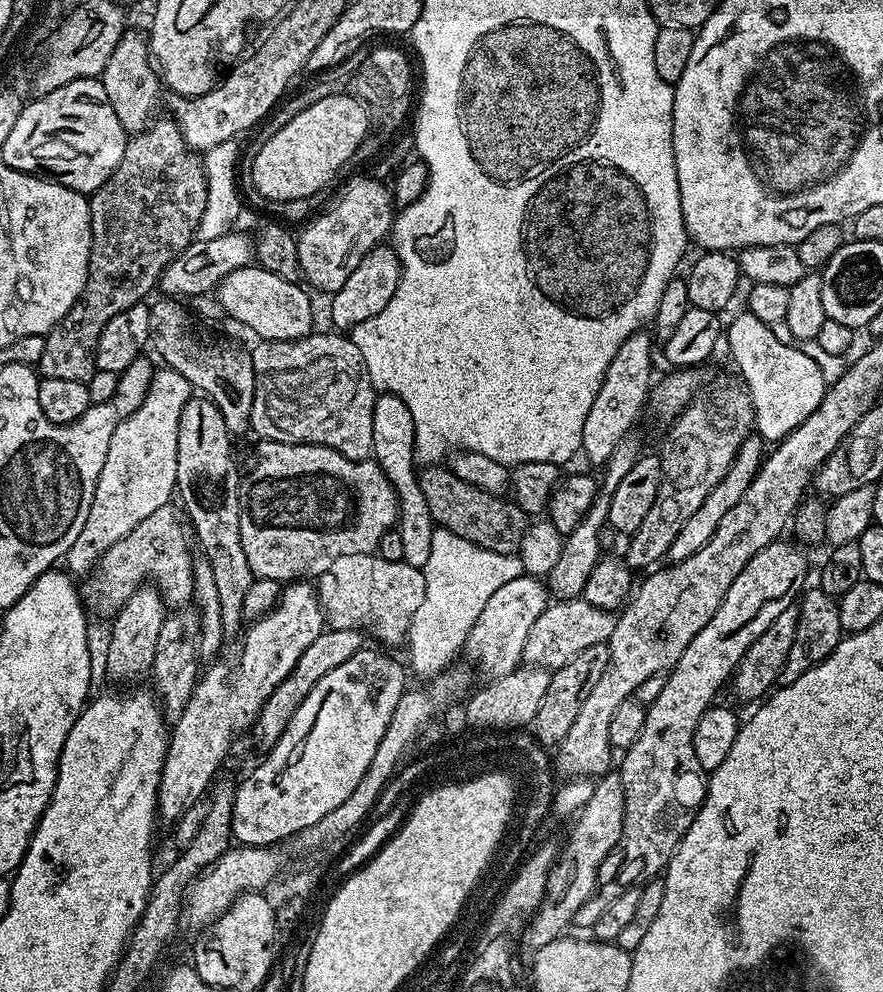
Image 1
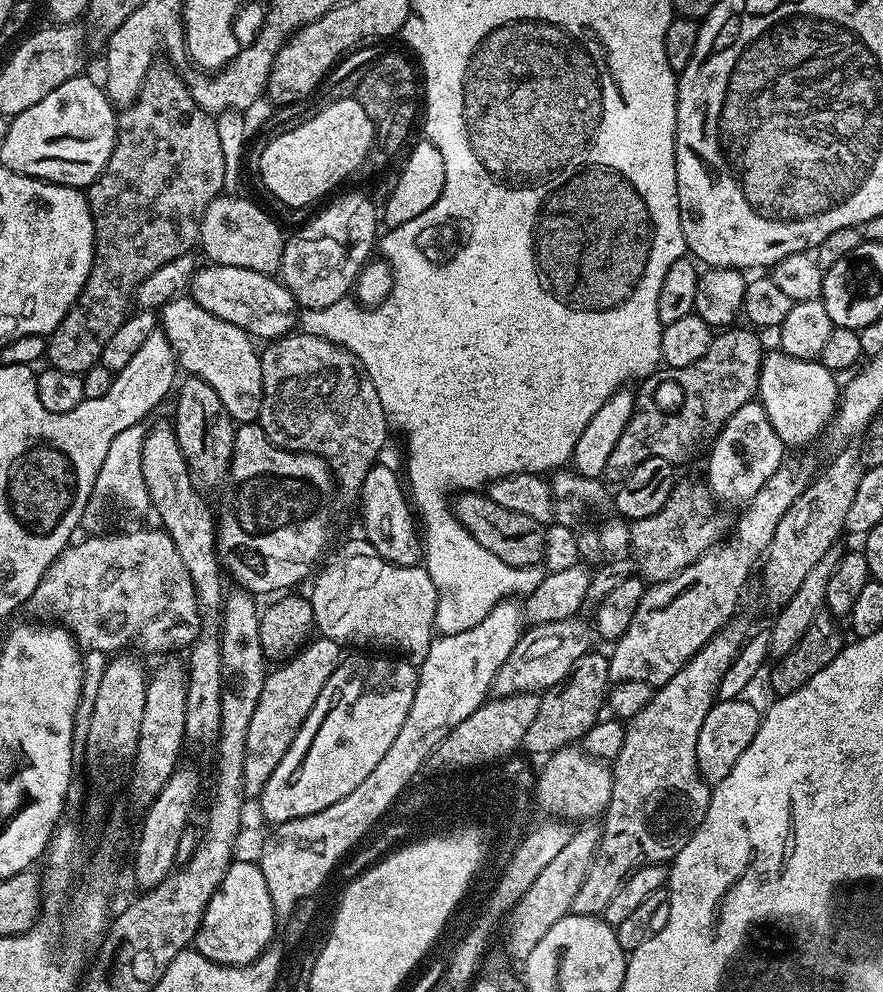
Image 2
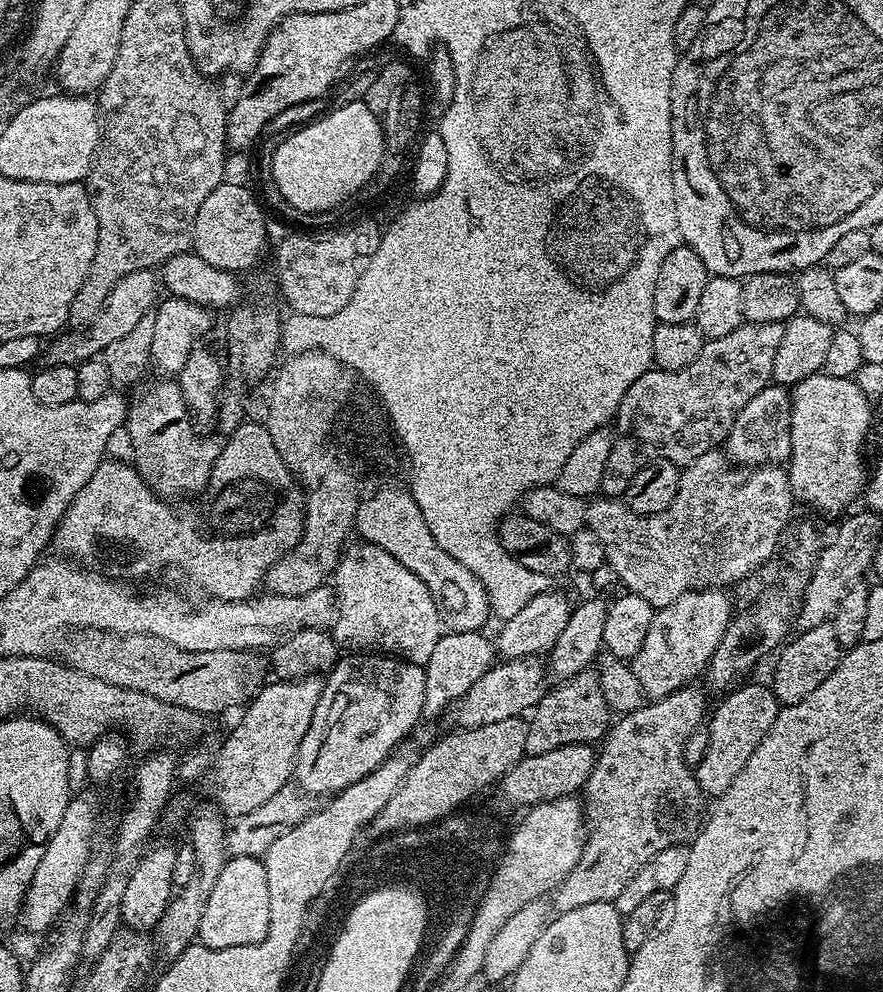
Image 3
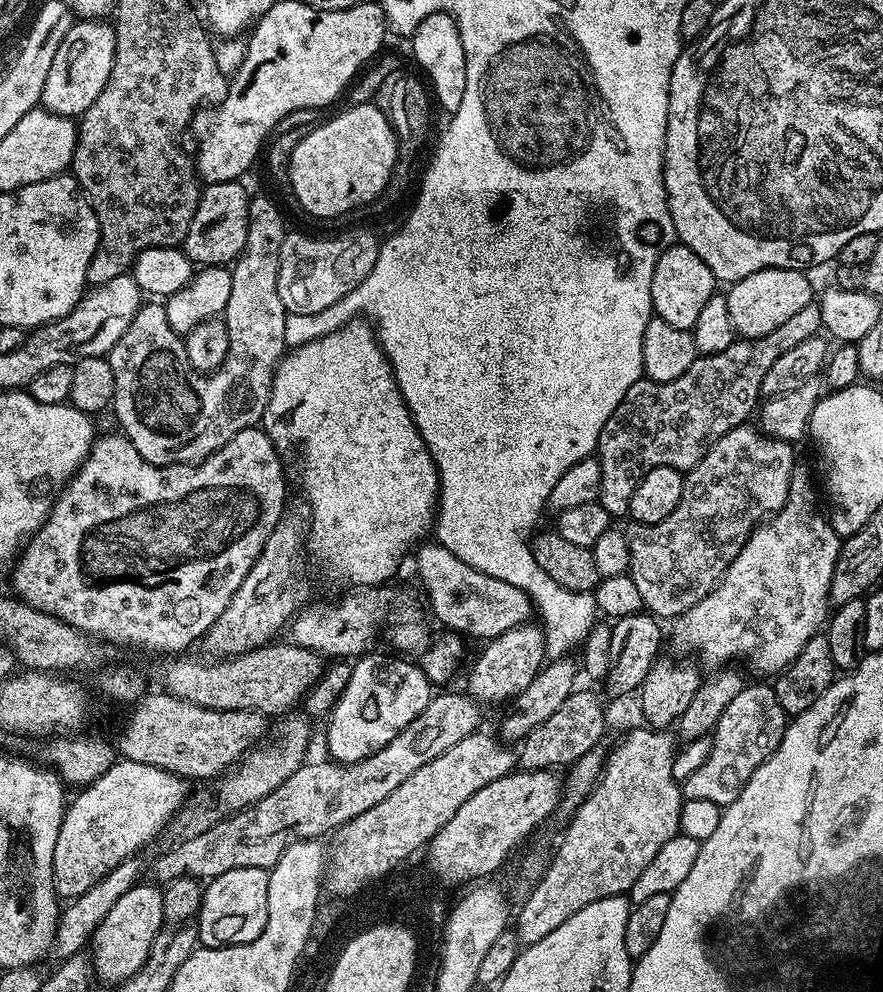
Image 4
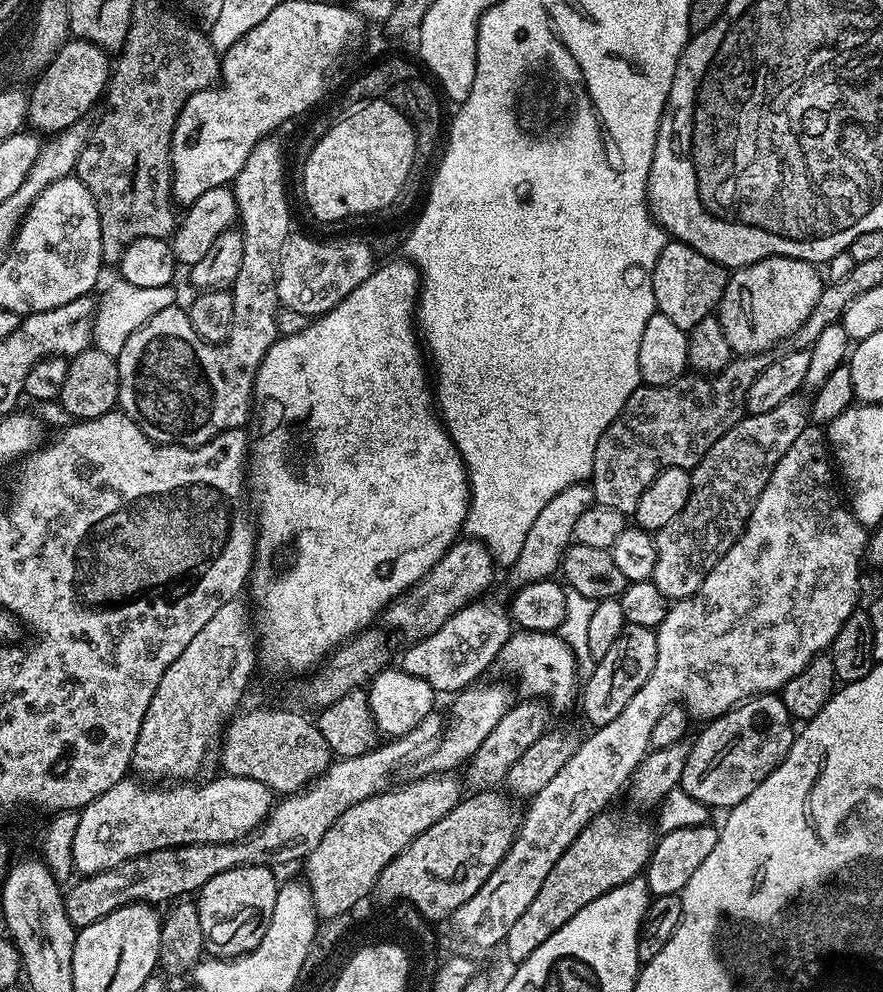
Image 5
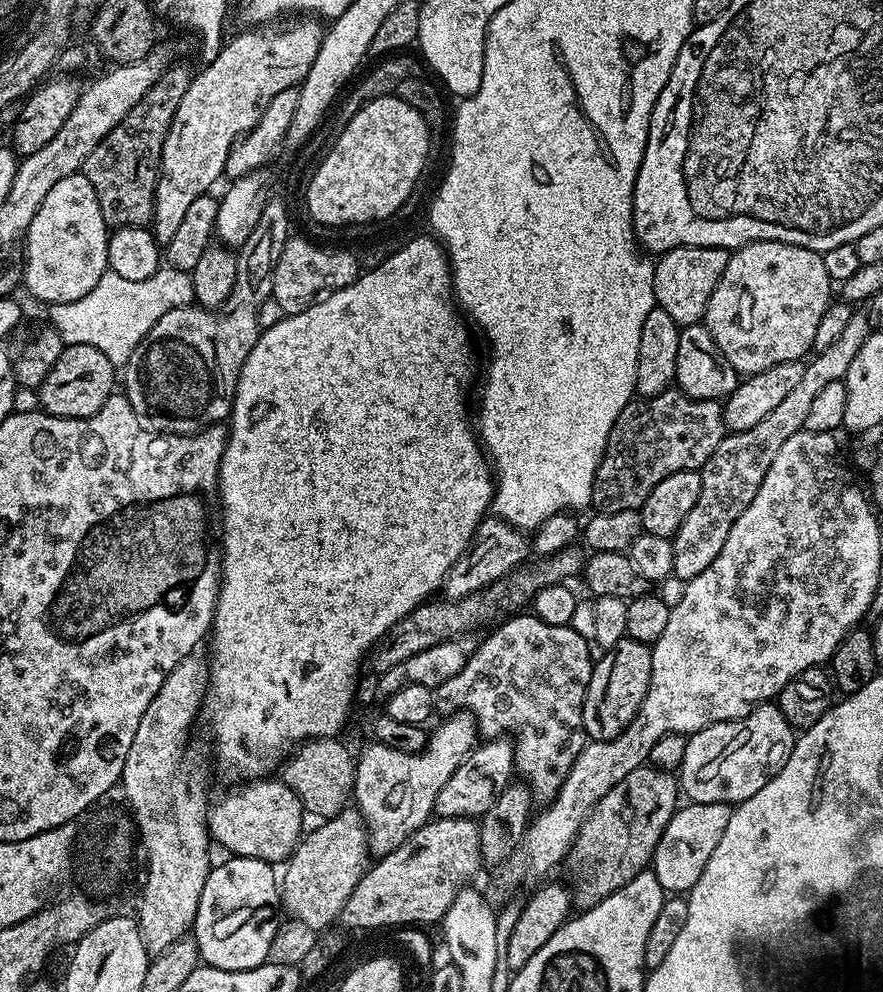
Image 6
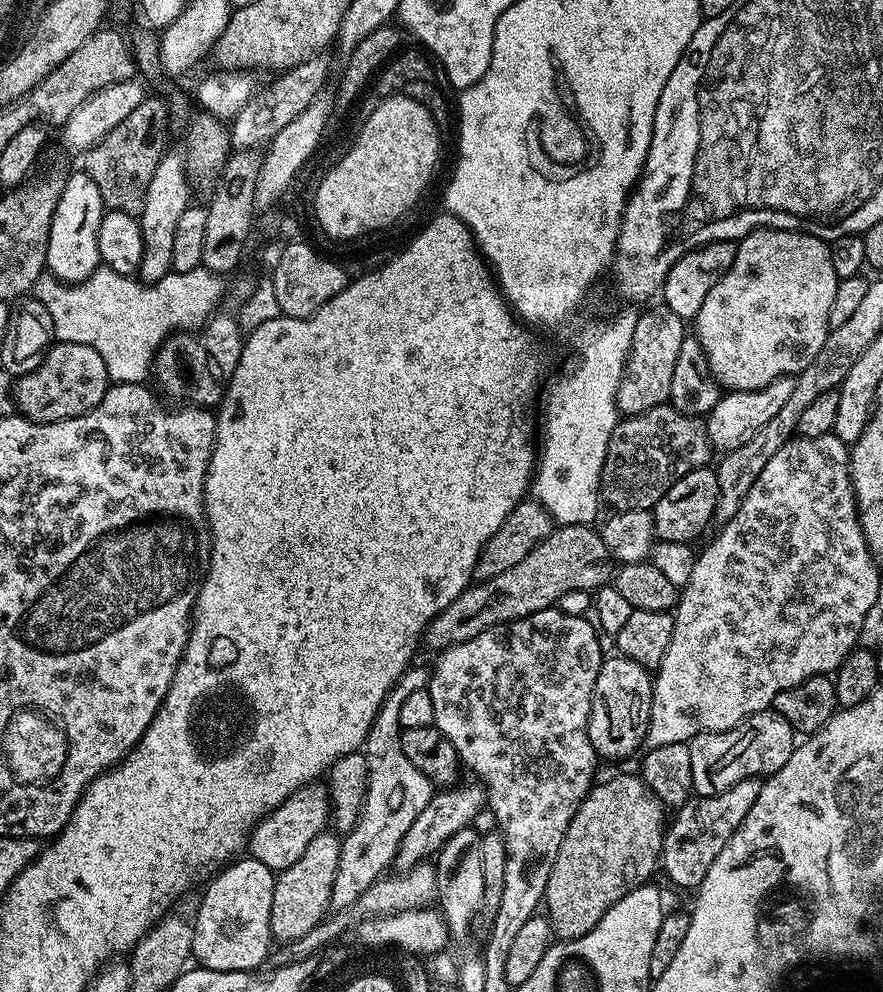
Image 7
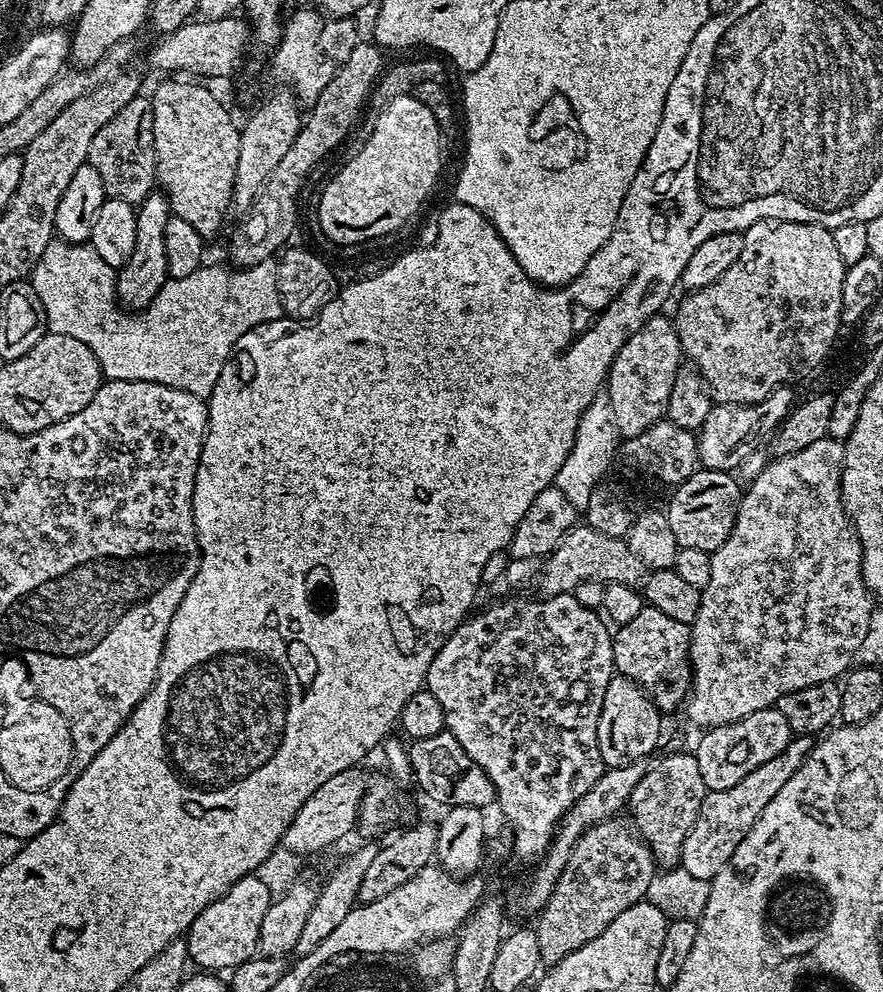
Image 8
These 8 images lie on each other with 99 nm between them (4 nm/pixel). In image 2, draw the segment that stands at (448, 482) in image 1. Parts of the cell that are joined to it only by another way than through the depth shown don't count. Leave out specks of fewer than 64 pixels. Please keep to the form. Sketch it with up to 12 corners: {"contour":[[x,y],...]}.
{"contour":[[459,493],[454,514],[474,542],[515,568],[543,561],[545,529],[496,505]]}

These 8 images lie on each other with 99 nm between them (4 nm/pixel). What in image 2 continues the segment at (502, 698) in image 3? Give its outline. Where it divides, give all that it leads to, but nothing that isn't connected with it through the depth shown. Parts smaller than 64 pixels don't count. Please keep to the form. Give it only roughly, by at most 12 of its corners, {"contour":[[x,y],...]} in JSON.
{"contour":[[580,618],[531,625],[491,695],[543,694],[593,651]]}

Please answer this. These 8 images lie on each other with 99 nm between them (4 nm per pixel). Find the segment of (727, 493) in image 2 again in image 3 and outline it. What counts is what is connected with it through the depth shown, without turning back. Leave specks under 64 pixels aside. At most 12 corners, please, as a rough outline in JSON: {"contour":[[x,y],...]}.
{"contour":[[787,387],[758,390],[734,418],[726,455],[779,465],[792,453]]}

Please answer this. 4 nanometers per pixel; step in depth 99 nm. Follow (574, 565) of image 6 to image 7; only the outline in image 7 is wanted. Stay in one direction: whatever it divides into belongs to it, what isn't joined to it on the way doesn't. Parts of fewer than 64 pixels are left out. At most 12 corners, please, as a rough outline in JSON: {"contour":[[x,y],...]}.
{"contour":[[565,524],[428,623],[435,650],[613,579],[599,531]]}

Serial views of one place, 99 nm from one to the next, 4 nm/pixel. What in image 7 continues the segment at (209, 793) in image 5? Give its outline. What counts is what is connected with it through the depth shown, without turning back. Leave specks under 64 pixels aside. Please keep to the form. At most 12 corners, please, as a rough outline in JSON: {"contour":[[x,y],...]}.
{"contour":[[313,782],[263,816],[251,859],[279,874],[330,824],[329,791]]}

